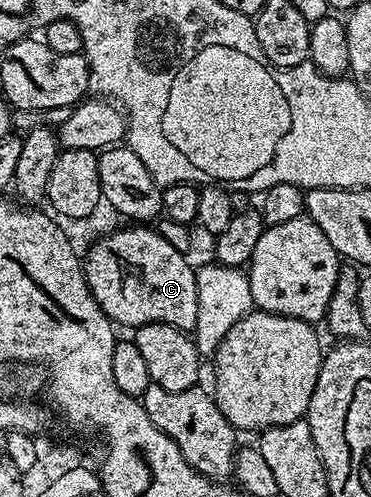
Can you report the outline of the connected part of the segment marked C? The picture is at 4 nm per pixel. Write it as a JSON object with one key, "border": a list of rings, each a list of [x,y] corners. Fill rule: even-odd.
{"border":[[[128,224],[125,226],[97,238],[88,253],[83,255],[84,278],[88,281],[94,300],[117,327],[135,328],[151,322],[165,322],[185,332],[195,331],[198,320],[196,270],[187,262],[186,254],[174,248],[169,240],[164,239],[155,229],[147,225]]]}

